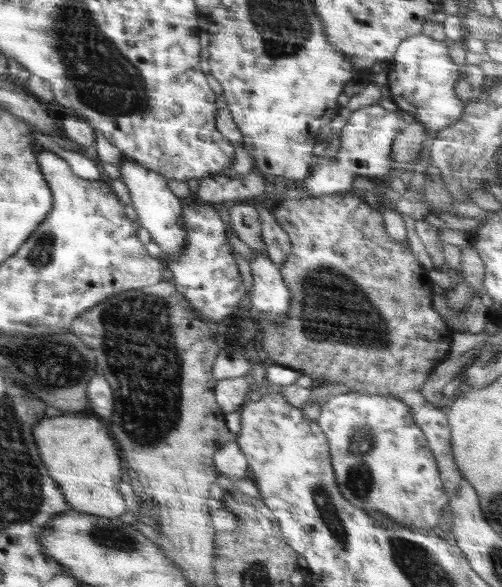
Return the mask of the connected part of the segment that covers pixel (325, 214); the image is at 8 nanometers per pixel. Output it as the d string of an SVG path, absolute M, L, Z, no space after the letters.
M343 191L319 197L310 196L306 199L279 200L279 203L270 210L270 214L272 214L285 234L288 235L290 243L292 243L292 248L290 248L290 254L286 256L286 262L279 267L282 278L291 293L286 320L282 322L272 322L272 320L269 320L266 316L262 317L261 315L256 315L256 321L259 322L261 330L264 333L262 348L265 350L270 360L269 363L290 367L300 374L308 375L312 380L316 379L323 384L342 383L353 388L352 391L358 393L368 393L368 395L380 393L381 395L392 395L398 397L398 399L402 399L402 401L410 407L410 411L412 411L412 415L414 415L414 423L416 423L418 427L421 428L422 432L424 432L424 435L426 435L428 447L430 447L436 459L440 478L444 484L447 496L449 498L454 497L456 490L460 488L460 482L462 482L463 478L453 457L450 425L445 415L445 409L443 405L428 402L420 392L420 387L424 385L426 379L431 375L435 367L447 358L452 344L452 336L454 336L452 328L447 325L447 322L440 317L432 307L434 282L428 277L428 270L420 265L420 262L414 257L408 244L396 244L396 242L388 236L380 211L370 207L370 205L351 191Z

